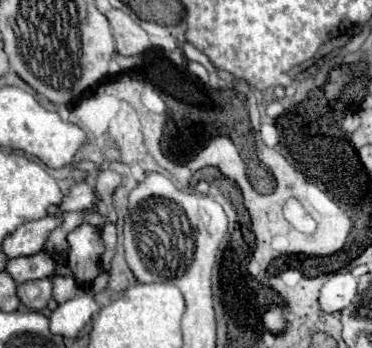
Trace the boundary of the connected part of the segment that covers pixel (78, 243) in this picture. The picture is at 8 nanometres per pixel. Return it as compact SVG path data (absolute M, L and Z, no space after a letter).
M83 224L73 230L69 236L69 266L73 268L73 276L79 286L91 286L93 278L101 272L101 256L103 256L103 238L97 228Z

